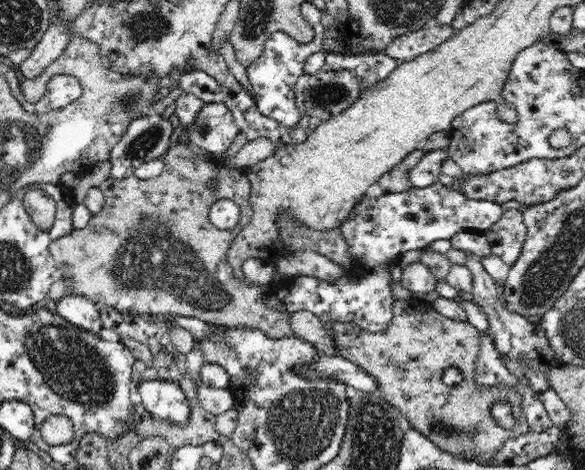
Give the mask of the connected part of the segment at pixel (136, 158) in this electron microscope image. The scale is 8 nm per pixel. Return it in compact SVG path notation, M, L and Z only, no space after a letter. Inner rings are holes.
M150 113L129 122L127 132L111 148L112 178L123 180L134 175L134 170L143 162L159 159L170 148L169 139L173 127L165 115Z

